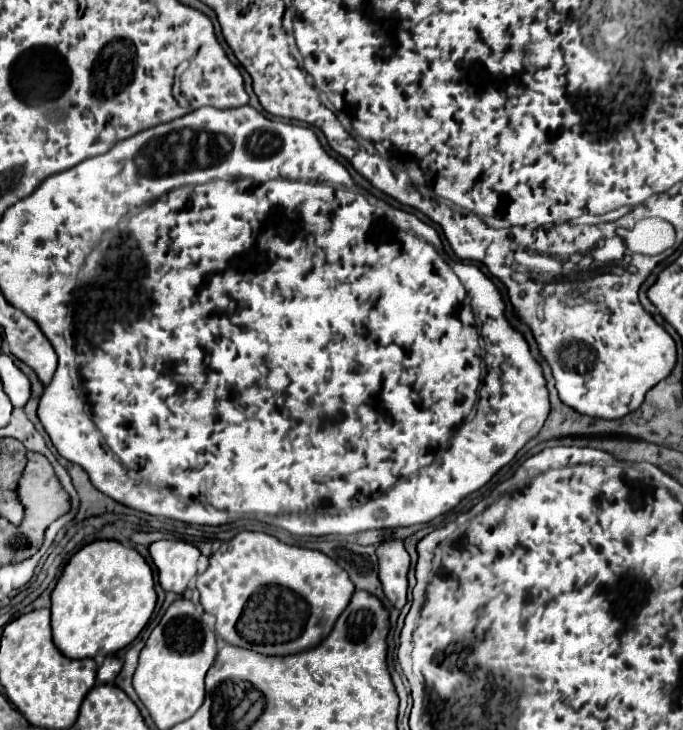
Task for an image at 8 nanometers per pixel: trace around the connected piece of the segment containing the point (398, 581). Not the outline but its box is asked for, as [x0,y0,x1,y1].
[378,540,410,610]

